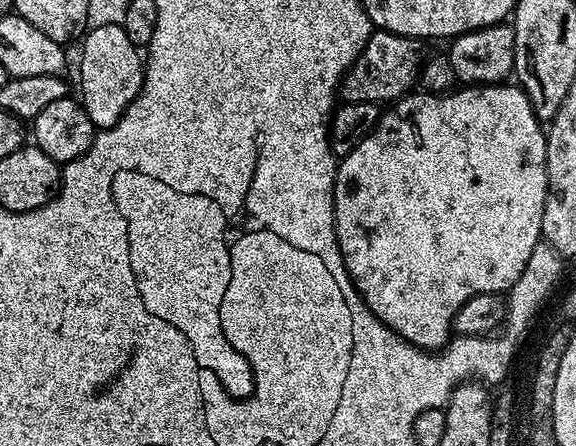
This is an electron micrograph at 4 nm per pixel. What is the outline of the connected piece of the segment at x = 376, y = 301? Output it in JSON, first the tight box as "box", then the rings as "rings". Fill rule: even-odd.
{"box":[334,83,548,351],"rings":[[[515,83],[498,85],[464,85],[451,93],[425,93],[412,91],[393,101],[381,112],[378,123],[370,135],[363,137],[346,156],[339,158],[334,183],[334,215],[336,216],[336,238],[340,244],[338,252],[342,255],[348,277],[360,293],[368,310],[393,333],[406,339],[419,349],[439,351],[453,336],[454,315],[474,295],[483,293],[503,294],[522,275],[530,255],[541,244],[542,211],[548,194],[546,175],[545,130],[530,107],[530,99],[524,90]]]}

